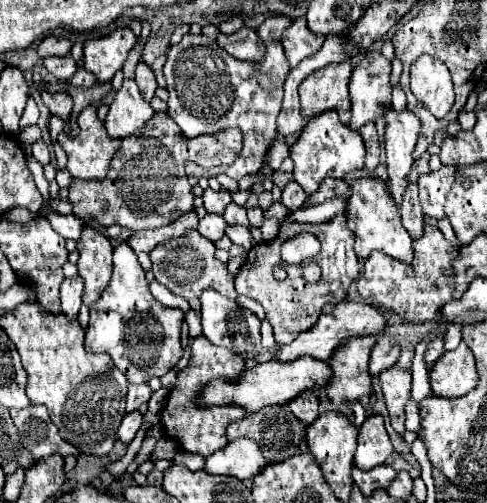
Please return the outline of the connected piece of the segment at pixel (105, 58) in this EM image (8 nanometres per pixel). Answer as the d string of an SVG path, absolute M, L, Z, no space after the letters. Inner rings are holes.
M114 29L110 35L84 43L84 69L94 73L100 83L108 83L122 69L130 49L136 45L132 29Z

